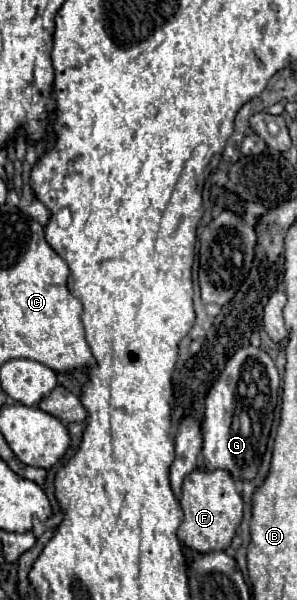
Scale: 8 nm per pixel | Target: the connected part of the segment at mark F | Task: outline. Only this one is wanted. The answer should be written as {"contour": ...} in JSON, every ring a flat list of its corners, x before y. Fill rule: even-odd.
{"contour":[[198,467,184,479,180,505,184,509,184,521,178,527,178,539,186,547,200,553,224,551,230,547,230,541,236,535,236,527,242,521,242,509,244,509,244,501,236,491,230,473,226,473,224,469,206,471,204,467]]}

